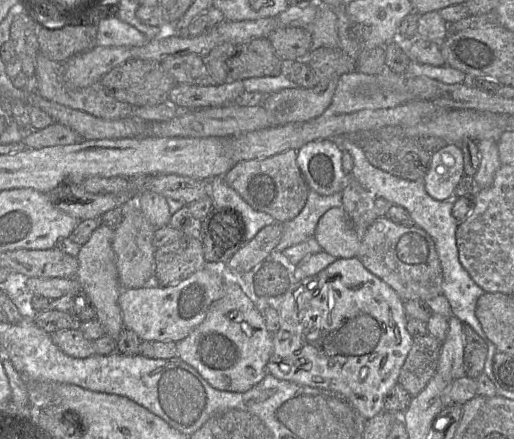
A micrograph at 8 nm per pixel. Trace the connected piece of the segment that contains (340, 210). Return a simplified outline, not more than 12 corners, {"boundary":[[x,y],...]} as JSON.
{"boundary":[[343,207],[323,214],[314,238],[336,258],[356,257],[362,240]]}

